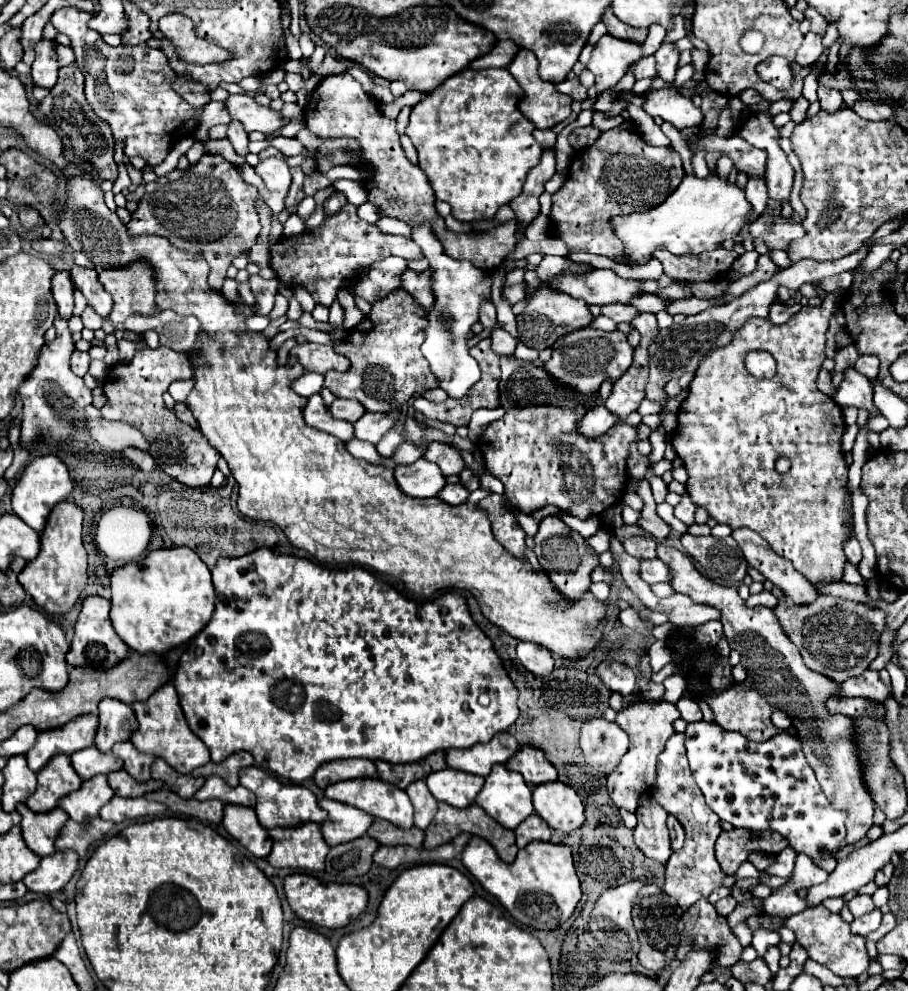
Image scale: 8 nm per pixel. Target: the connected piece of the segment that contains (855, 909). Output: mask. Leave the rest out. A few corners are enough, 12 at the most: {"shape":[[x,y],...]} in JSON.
{"shape":[[856,895],[848,901],[854,917],[874,909],[872,895]]}

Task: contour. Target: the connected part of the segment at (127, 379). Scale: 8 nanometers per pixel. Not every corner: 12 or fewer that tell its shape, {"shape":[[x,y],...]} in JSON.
{"shape":[[162,345],[118,363],[102,417],[150,441],[156,463],[204,487],[220,453],[162,395],[190,377],[188,355]]}

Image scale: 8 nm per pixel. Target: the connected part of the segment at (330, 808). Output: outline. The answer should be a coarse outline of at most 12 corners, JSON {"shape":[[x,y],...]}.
{"shape":[[320,799],[328,819],[320,825],[334,847],[354,841],[372,817],[332,799]]}

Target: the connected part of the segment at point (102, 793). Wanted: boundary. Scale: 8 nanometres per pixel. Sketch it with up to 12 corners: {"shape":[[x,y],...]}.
{"shape":[[106,777],[84,781],[60,807],[70,819],[94,819],[114,797]]}

